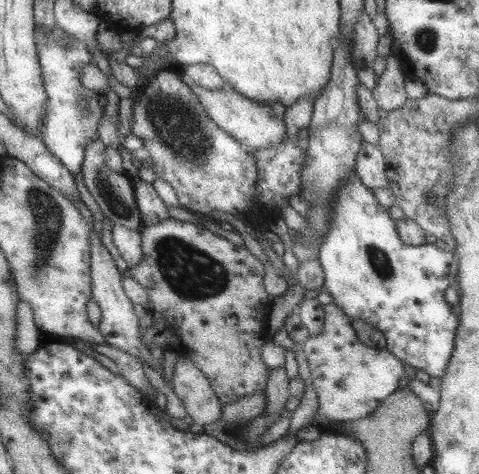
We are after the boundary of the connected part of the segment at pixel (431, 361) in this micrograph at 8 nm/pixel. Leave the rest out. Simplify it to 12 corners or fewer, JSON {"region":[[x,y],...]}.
{"region":[[355,174],[319,247],[352,321],[429,376],[460,319],[456,255],[410,246]]}

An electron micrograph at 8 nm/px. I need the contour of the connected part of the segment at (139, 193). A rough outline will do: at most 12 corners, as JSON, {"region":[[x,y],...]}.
{"region":[[152,183],[134,184],[144,226],[168,219]]}

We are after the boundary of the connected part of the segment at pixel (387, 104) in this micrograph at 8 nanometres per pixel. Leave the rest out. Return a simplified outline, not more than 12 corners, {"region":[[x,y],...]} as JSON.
{"region":[[386,56],[374,98],[382,110],[396,110],[409,99],[400,60]]}

